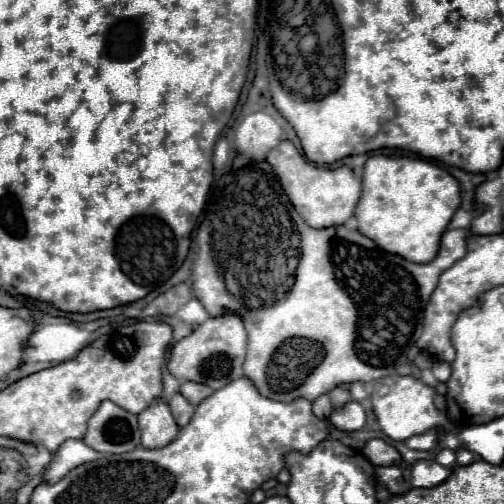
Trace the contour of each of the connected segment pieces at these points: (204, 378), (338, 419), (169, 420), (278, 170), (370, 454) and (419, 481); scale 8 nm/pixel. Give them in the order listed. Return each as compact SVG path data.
M227 312L219 318L207 318L201 326L197 326L187 338L181 338L173 344L167 370L177 380L191 380L205 384L213 390L223 388L227 382L243 376L243 360L245 360L245 344L247 334L243 328L243 320L237 314Z
M349 402L341 410L333 410L329 420L337 430L355 432L355 430L361 430L365 426L367 416L365 416L365 410L359 402Z
M155 402L139 414L139 430L141 446L151 450L171 444L179 434L179 426L165 402Z
M281 142L271 154L267 154L267 162L271 164L283 192L287 194L289 202L295 206L295 210L301 214L301 218L311 228L331 228L345 224L359 202L361 196L361 182L353 176L353 170L347 166L341 168L319 168L305 162L305 158L297 152L297 148L291 142Z
M385 440L367 442L367 446L363 448L363 454L369 458L373 466L399 466L401 464L401 454Z
M421 460L413 466L411 486L415 488L433 488L443 484L451 476L451 468L437 464L435 460Z

